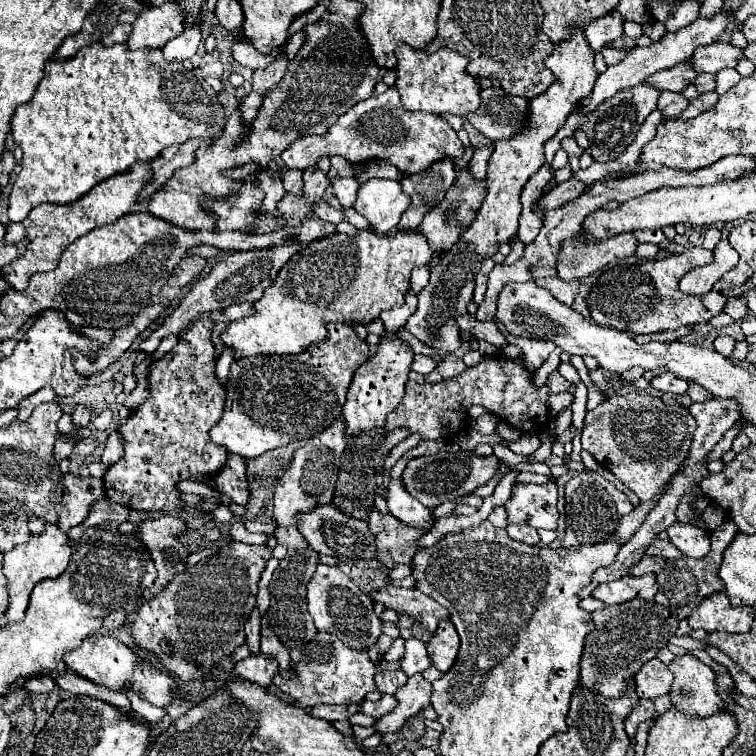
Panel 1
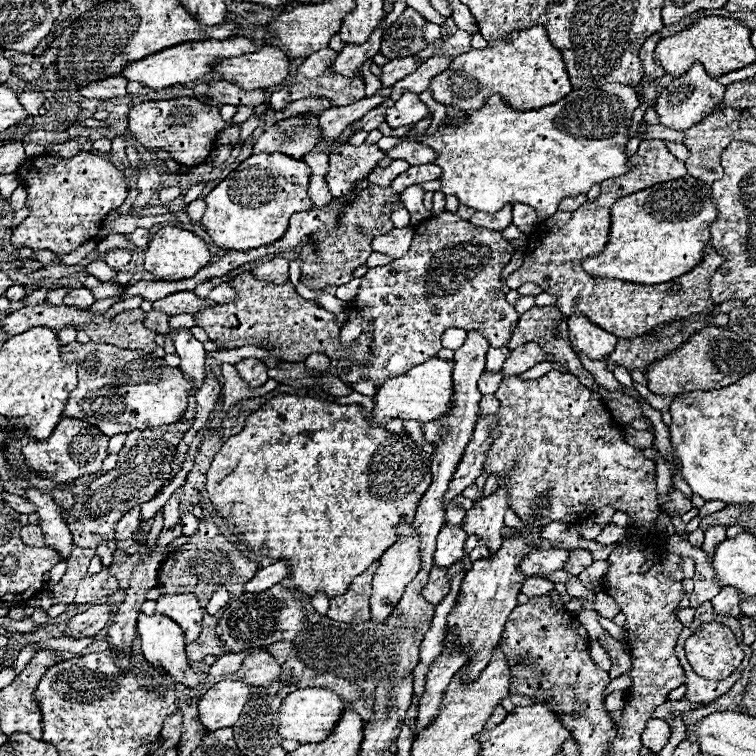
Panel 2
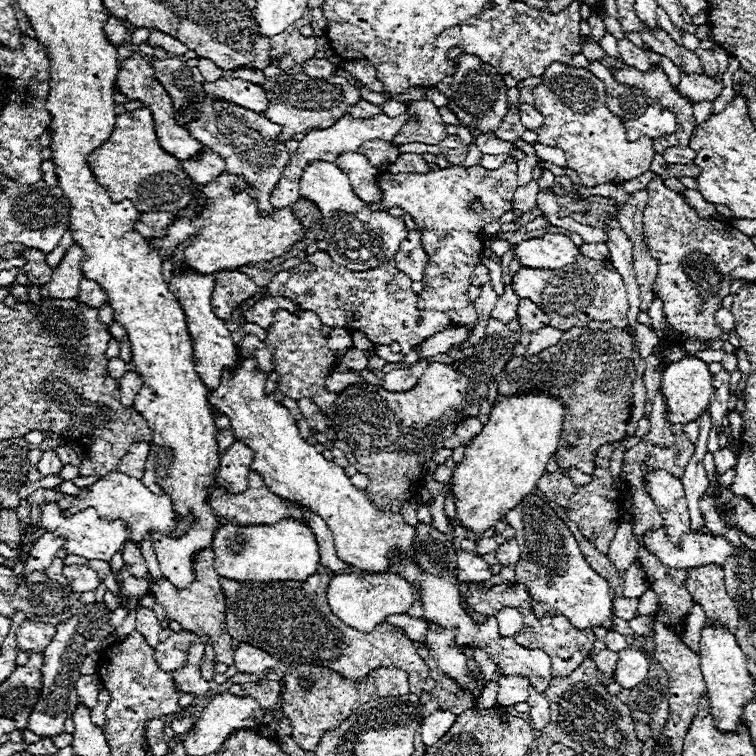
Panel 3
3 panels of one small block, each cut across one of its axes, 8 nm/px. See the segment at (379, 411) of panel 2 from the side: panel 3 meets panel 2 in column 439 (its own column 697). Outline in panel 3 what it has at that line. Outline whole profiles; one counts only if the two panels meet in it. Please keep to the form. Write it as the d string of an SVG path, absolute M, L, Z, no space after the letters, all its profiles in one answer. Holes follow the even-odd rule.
M682 358L674 364L664 366L662 370L662 394L668 406L668 418L674 424L688 424L700 418L702 414L710 414L710 396L714 392L712 386L714 376L708 370L708 364L698 358Z

